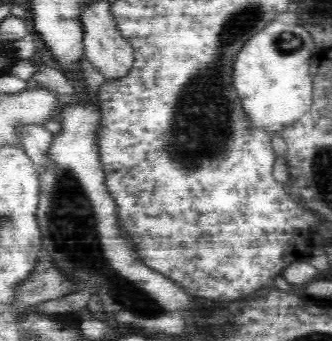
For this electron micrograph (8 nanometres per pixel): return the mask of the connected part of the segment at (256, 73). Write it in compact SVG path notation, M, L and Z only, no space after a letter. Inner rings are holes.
M281 18L262 27L237 55L234 81L238 95L243 99L245 110L253 119L260 120L270 134L310 109L313 87L309 67L316 52L312 35L302 24Z

